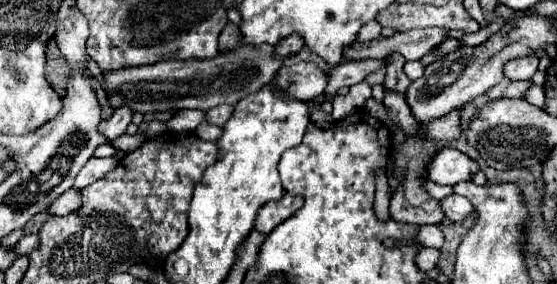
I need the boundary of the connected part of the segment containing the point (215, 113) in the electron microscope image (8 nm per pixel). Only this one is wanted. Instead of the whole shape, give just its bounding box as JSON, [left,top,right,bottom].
[208,106,232,126]

